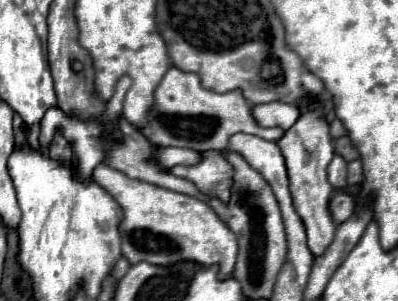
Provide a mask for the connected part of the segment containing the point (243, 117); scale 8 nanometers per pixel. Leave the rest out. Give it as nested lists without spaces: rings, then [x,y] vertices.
[[[171,65],[163,75],[161,83],[153,91],[153,107],[147,113],[147,125],[139,129],[155,145],[189,147],[197,151],[225,151],[229,137],[235,133],[257,135],[267,141],[279,141],[283,129],[263,129],[251,111],[251,103],[243,97],[239,89],[229,93],[215,93],[201,85],[197,73],[181,71]]]

